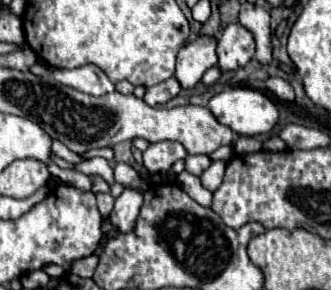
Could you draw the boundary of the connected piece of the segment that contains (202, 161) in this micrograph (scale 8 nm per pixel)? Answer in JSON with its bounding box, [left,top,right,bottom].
[185,155,211,175]

